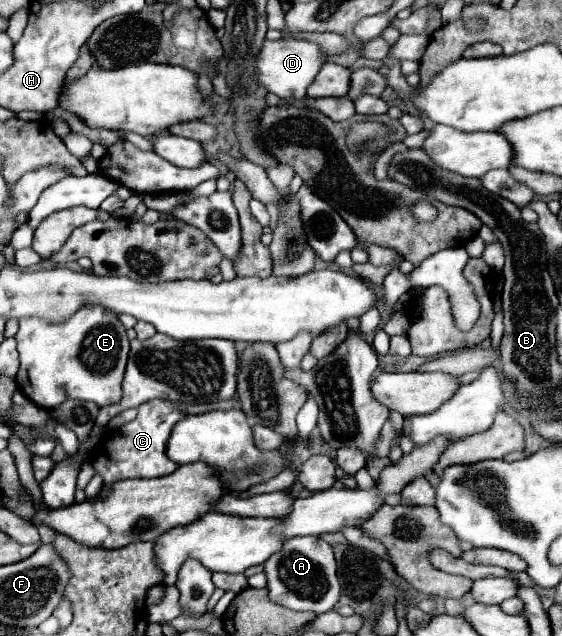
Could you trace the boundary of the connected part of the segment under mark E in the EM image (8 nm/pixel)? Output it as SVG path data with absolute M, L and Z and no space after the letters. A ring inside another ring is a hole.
M86 304L62 324L48 324L38 318L22 318L16 340L20 352L20 370L16 374L16 382L20 390L26 394L26 398L30 398L40 408L52 410L66 398L96 402L98 406L110 406L122 398L122 378L126 370L130 342L126 336L126 328L118 320L118 316L106 310L104 306Z

